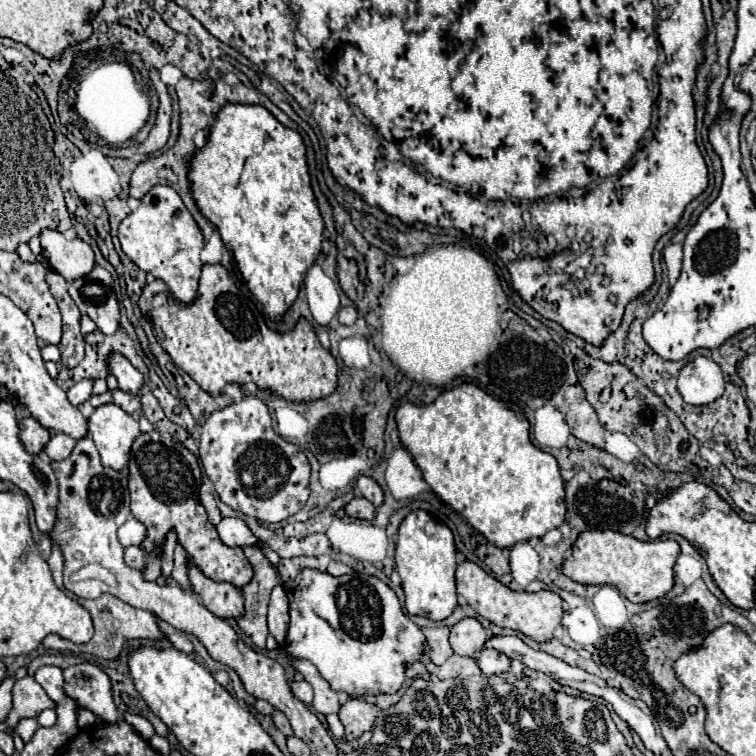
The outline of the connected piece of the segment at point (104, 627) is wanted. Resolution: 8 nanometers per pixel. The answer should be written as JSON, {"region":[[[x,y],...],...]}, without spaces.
{"region":[[[102,594],[100,598],[96,600],[86,600],[86,598],[76,598],[80,606],[84,606],[90,614],[92,614],[92,624],[94,624],[94,636],[88,644],[72,644],[70,640],[64,640],[56,634],[48,634],[44,638],[44,646],[48,650],[58,650],[58,652],[74,652],[74,654],[90,654],[90,656],[98,656],[98,658],[104,658],[104,660],[110,660],[110,658],[116,658],[124,646],[126,640],[134,640],[134,638],[152,638],[152,640],[158,640],[162,638],[162,632],[156,624],[156,618],[152,612],[148,610],[138,610],[138,608],[132,608],[130,604],[122,602],[120,598],[112,596],[112,594]]]}

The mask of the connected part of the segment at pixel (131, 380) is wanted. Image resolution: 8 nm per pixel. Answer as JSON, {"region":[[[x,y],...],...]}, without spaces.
{"region":[[[114,354],[110,358],[110,374],[118,378],[118,388],[122,392],[138,394],[144,384],[144,376],[122,354]]]}

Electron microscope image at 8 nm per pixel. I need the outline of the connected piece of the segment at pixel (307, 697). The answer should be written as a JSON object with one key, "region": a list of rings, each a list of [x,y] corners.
{"region":[[[302,680],[302,682],[292,682],[292,692],[296,698],[300,698],[304,704],[310,704],[312,702],[312,686]]]}

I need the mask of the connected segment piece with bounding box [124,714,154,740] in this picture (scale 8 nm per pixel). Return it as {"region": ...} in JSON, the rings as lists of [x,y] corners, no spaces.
{"region":[[[124,714],[124,720],[128,724],[134,726],[134,730],[144,738],[144,740],[150,740],[154,736],[154,726],[144,718],[144,716],[136,716],[136,714]]]}

